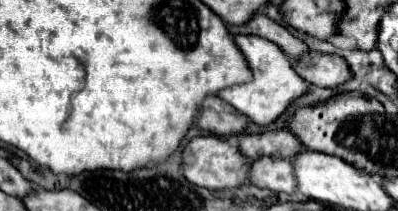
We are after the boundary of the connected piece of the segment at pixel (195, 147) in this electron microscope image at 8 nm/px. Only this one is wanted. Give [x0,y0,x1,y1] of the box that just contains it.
[182,135,250,189]

